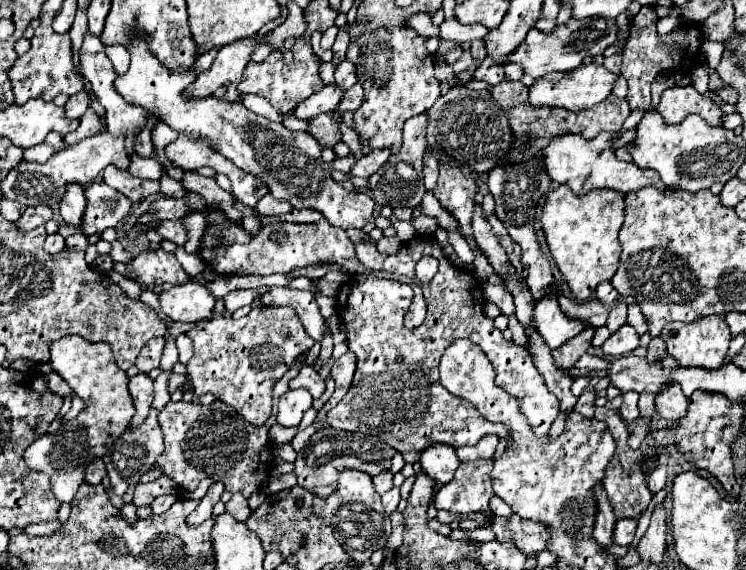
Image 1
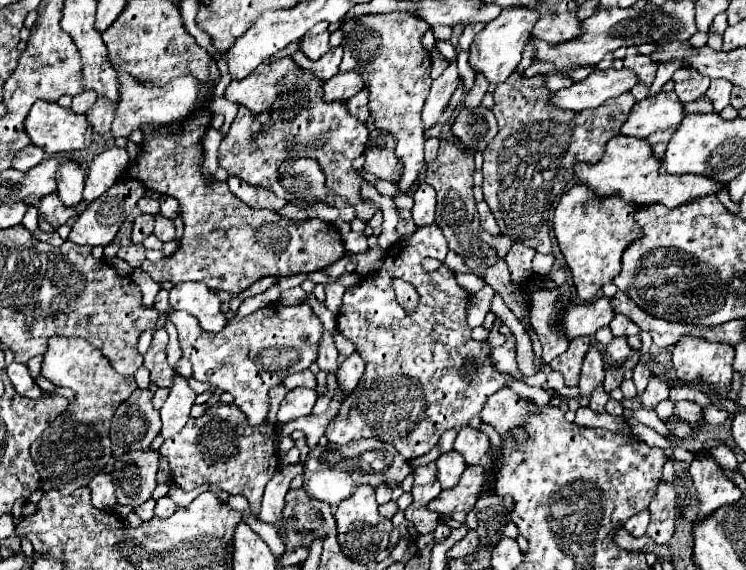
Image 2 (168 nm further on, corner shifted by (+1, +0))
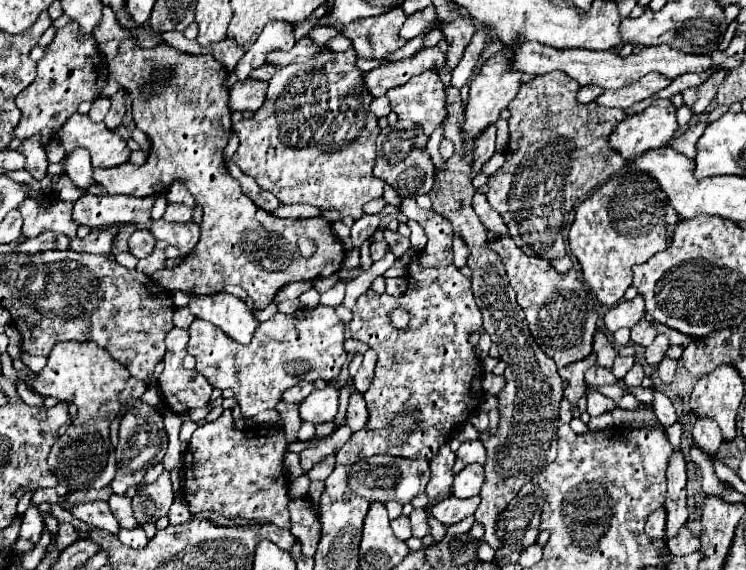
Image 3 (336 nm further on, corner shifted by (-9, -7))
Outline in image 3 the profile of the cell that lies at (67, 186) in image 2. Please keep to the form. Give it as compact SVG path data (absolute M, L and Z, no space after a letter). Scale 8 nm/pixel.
M78 147L78 151L72 151L66 161L64 161L66 175L82 189L88 191L92 185L92 165L90 165L90 155L84 147Z

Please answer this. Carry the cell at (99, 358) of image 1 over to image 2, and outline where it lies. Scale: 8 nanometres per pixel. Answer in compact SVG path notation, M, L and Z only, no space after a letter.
M50 338L48 340L48 350L44 354L44 362L42 362L42 376L48 378L50 382L54 382L56 386L66 386L76 394L76 400L68 406L66 412L62 412L44 432L42 436L30 446L30 456L36 464L36 470L42 478L44 484L50 484L52 488L60 490L64 496L72 494L74 490L86 486L92 476L96 476L98 472L102 472L108 464L108 460L112 458L112 450L110 450L110 436L108 436L108 428L112 422L112 416L116 412L116 408L128 400L128 396L136 390L136 380L134 376L122 376L118 374L108 358L94 348L88 340L84 338Z

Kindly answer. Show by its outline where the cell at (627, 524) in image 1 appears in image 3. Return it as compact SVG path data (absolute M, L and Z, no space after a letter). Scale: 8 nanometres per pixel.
M658 507L656 511L652 511L648 515L646 535L652 537L652 539L662 539L664 537L664 529L666 529L666 509Z

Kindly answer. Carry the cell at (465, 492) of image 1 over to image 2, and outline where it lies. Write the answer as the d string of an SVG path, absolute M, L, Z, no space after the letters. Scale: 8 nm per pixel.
M482 464L468 466L460 482L450 490L442 490L440 496L428 504L428 508L438 514L456 512L456 510L470 512L470 508L478 500L478 494L482 492L482 482L484 482L484 466Z

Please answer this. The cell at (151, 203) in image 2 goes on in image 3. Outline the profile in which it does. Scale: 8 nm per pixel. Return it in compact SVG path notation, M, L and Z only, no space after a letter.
M178 203L178 205L168 205L166 213L164 213L164 219L166 221L192 221L192 215L194 215L194 209L192 207L186 207L184 203Z

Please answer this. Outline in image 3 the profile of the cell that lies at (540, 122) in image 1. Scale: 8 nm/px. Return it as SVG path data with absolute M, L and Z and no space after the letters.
M552 71L550 75L538 75L532 81L522 83L518 95L508 105L512 117L508 121L510 143L506 147L506 163L488 181L488 201L502 215L512 239L528 257L564 257L564 233L574 221L574 203L584 201L594 187L622 173L626 165L626 159L608 147L608 135L626 117L626 113L622 109L580 105L580 101L576 99L578 89L580 85L568 75Z

